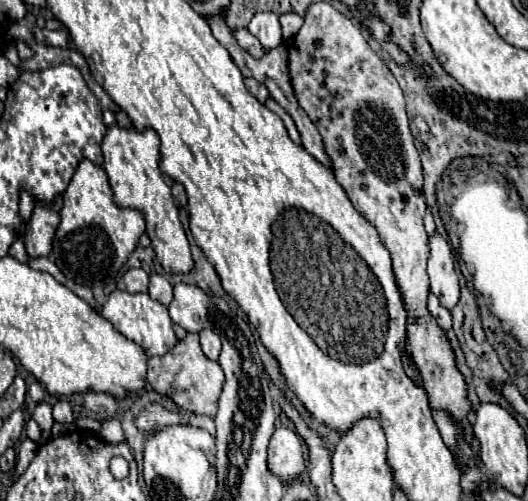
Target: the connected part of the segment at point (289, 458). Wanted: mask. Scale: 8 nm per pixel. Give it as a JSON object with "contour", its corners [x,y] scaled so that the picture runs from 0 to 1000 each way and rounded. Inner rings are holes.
{"contour":[[[527,852],[519,860],[508,888],[508,932],[538,968],[549,968],[580,940],[572,888],[557,856]]]}

